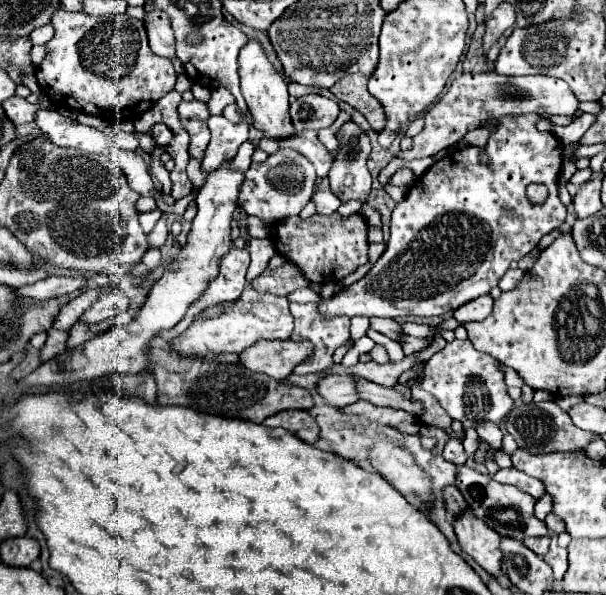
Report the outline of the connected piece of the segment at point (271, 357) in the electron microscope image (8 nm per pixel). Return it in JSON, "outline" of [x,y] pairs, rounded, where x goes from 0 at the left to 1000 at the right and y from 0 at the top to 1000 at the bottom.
{"outline":[[[426,573],[393,597],[393,610],[419,627],[439,627],[442,634],[465,640],[482,627],[485,613],[492,613],[512,593],[515,580],[508,573]]]}

